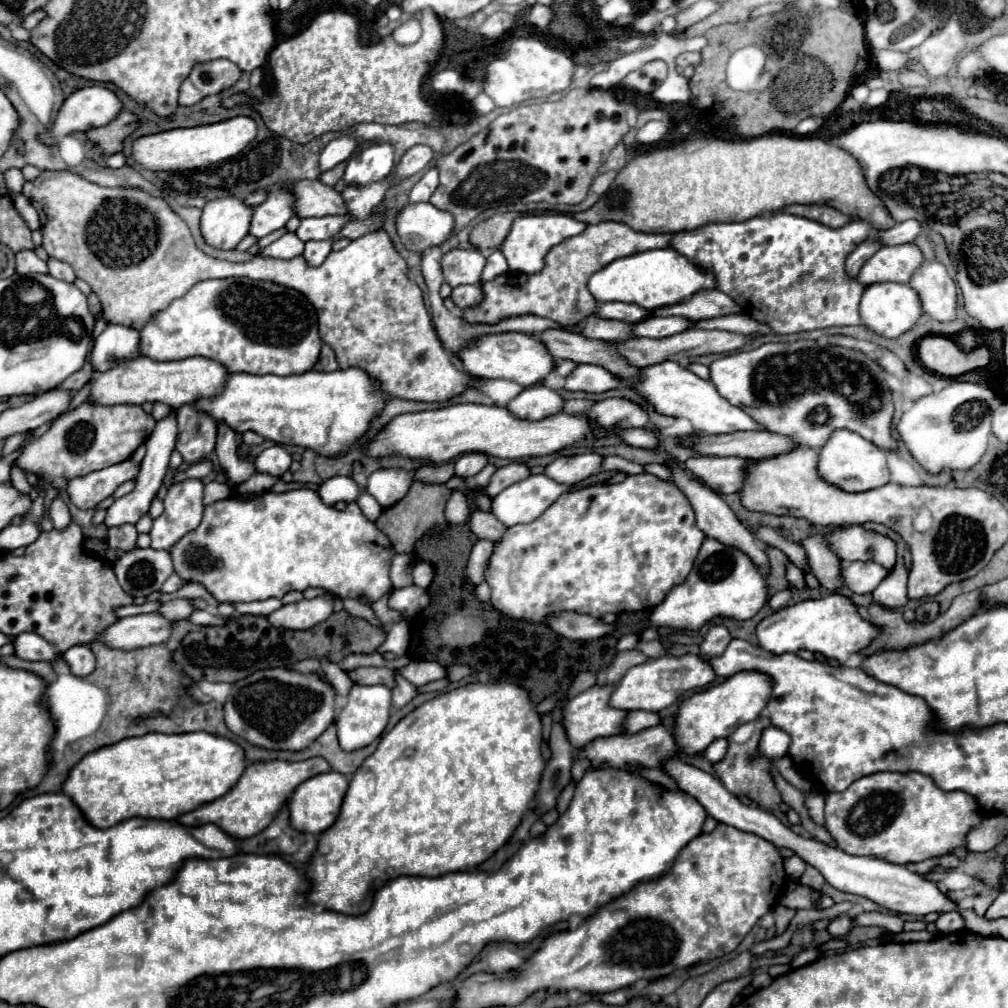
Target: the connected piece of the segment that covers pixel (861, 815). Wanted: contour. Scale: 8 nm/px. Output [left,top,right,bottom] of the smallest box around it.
[820,773,984,863]

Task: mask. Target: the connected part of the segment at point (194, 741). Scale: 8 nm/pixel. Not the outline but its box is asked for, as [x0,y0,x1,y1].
[62,731,244,829]

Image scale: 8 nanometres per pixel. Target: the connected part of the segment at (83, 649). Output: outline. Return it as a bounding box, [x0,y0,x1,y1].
[62,645,96,677]

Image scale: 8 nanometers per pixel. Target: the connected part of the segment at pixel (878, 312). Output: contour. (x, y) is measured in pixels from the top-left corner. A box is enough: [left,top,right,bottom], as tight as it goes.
[860,283,922,337]

